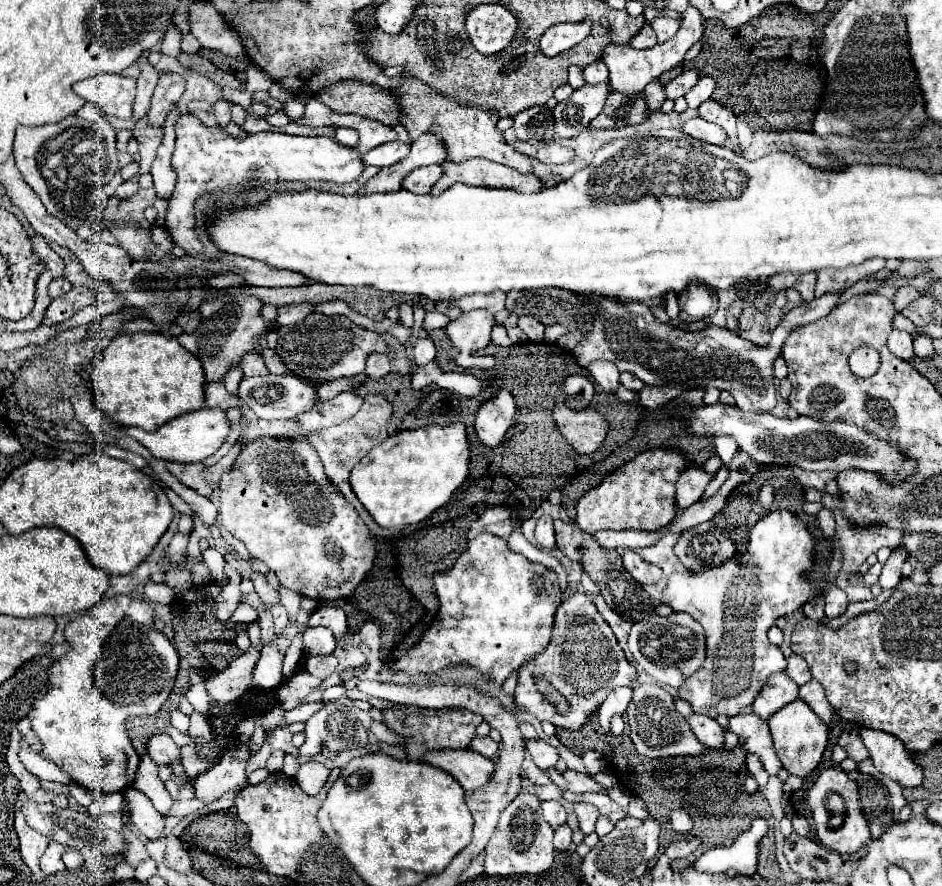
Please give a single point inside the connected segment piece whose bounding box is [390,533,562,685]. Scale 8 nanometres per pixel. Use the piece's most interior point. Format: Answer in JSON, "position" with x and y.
{"position":[495,614]}

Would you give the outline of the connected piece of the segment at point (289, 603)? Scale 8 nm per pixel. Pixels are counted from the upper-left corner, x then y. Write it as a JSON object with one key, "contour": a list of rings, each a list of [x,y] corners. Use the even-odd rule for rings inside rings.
{"contour":[[[280,587],[278,593],[280,593],[280,603],[284,605],[286,613],[288,613],[290,619],[294,621],[294,619],[296,619],[296,613],[298,613],[298,609],[300,609],[300,603],[302,603],[302,595],[298,595],[298,593],[294,593],[294,591],[286,587]]]}

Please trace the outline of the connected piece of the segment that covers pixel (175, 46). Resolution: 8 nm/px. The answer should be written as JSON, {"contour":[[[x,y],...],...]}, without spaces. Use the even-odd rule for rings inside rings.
{"contour":[[[170,27],[170,29],[166,31],[166,35],[164,35],[164,39],[162,39],[160,51],[166,53],[166,55],[176,57],[176,55],[180,53],[180,37],[182,37],[180,29],[178,29],[178,27]]]}

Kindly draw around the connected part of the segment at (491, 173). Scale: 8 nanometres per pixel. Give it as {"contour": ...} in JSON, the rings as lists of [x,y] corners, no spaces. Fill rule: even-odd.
{"contour":[[[468,159],[464,163],[446,161],[442,167],[444,175],[432,187],[432,195],[440,195],[454,183],[466,183],[474,187],[504,187],[522,193],[536,193],[542,189],[542,181],[534,173],[518,173],[516,169],[486,159]]]}

